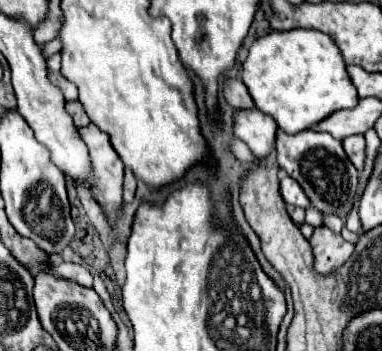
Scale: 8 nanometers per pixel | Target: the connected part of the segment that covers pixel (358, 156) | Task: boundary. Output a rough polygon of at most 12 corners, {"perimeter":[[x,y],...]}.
{"perimeter":[[354,134],[342,140],[350,162],[364,170],[366,138]]}

